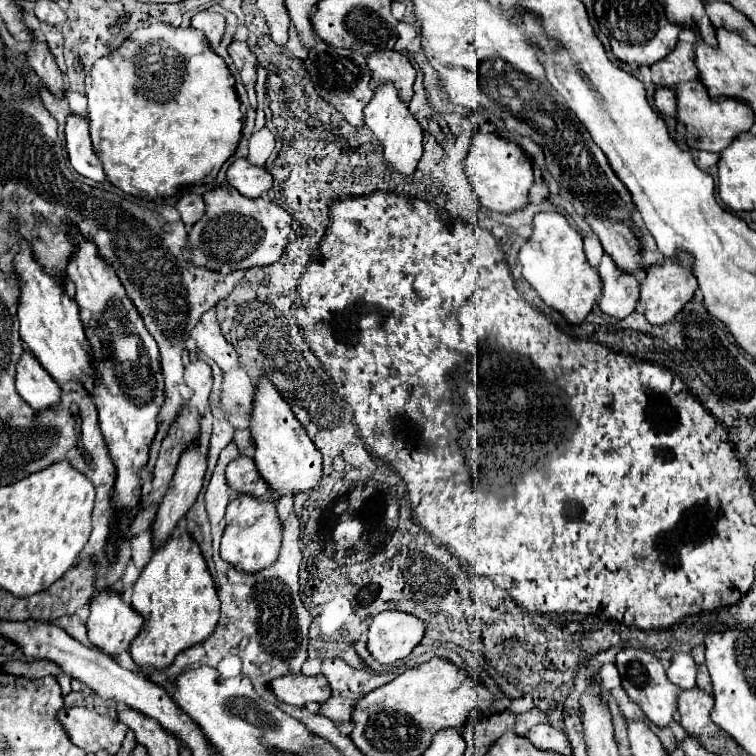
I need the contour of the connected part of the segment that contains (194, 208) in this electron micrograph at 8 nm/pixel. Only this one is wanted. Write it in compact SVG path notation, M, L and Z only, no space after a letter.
M186 192L176 202L176 210L182 214L182 222L186 224L186 228L192 228L204 214L204 200L198 194Z

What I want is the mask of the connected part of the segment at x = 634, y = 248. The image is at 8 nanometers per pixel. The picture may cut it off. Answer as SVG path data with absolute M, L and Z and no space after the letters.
M592 218L590 228L600 238L604 252L616 262L622 272L636 274L644 268L642 246L628 226L612 220Z

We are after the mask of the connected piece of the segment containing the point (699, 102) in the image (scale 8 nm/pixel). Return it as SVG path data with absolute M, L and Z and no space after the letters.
M700 80L682 82L674 88L678 98L678 110L676 110L676 134L686 142L690 150L706 150L706 152L720 152L724 150L732 138L740 132L748 132L754 124L754 112L748 104L726 98L720 102L714 102L708 98L706 86L700 84Z

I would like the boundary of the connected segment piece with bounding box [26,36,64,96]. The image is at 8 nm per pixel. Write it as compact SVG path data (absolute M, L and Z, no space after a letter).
M34 36L32 42L30 42L30 48L26 52L26 60L54 96L64 94L64 78L62 78L62 74L56 66L54 54L46 46L46 42L42 42L40 38Z

